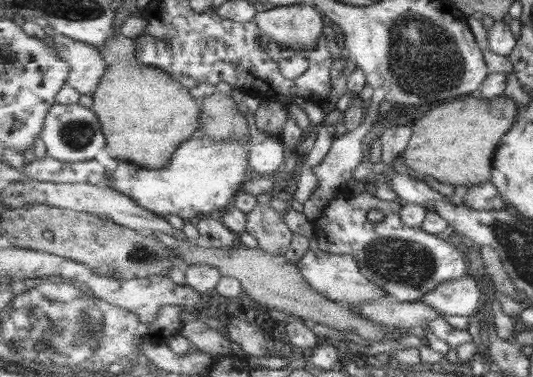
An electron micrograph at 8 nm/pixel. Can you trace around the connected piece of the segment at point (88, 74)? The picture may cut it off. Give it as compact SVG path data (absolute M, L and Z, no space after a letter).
M55 32L53 42L60 58L71 63L67 84L75 87L81 94L95 93L109 65L101 48L79 42L59 32Z

